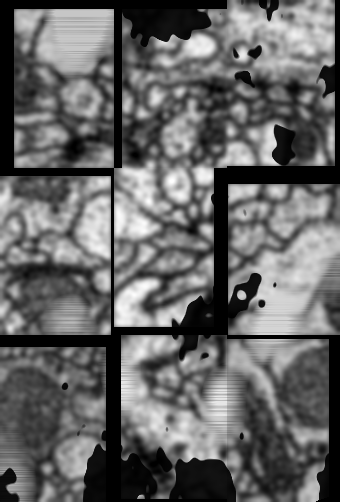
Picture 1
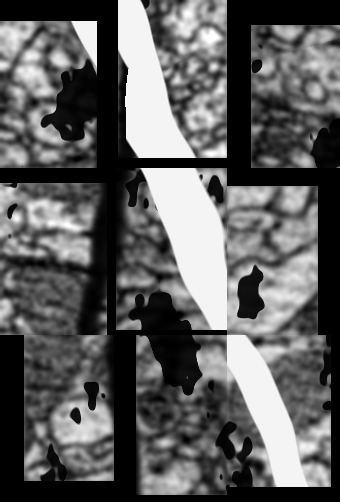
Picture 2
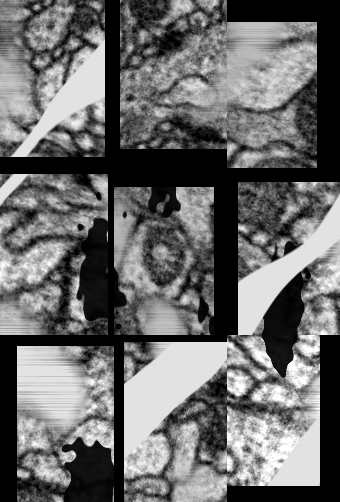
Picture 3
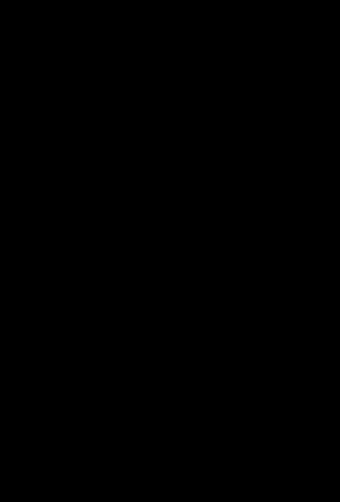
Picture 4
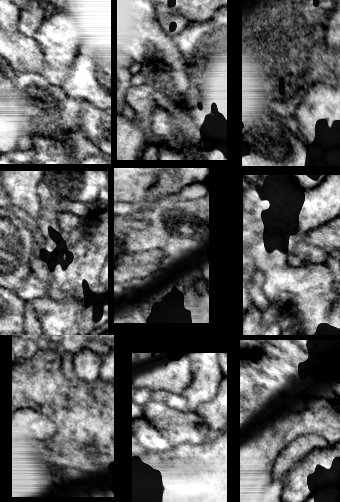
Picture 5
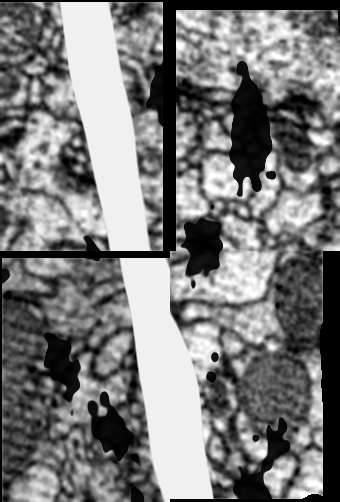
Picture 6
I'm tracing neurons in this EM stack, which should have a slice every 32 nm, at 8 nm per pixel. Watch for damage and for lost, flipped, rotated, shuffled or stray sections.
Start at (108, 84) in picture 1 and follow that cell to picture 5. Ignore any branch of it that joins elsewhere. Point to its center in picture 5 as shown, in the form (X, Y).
(59, 321)

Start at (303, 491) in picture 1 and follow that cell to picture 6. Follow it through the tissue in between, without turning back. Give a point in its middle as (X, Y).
(275, 477)

